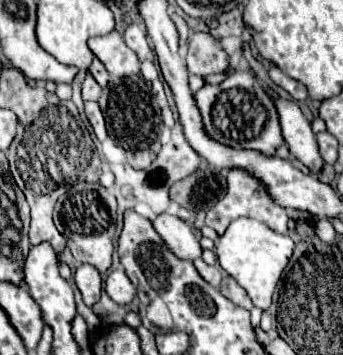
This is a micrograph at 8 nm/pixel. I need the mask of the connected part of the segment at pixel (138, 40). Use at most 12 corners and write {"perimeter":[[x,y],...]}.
{"perimeter":[[138,25],[126,29],[124,41],[140,61],[148,57],[150,45]]}

